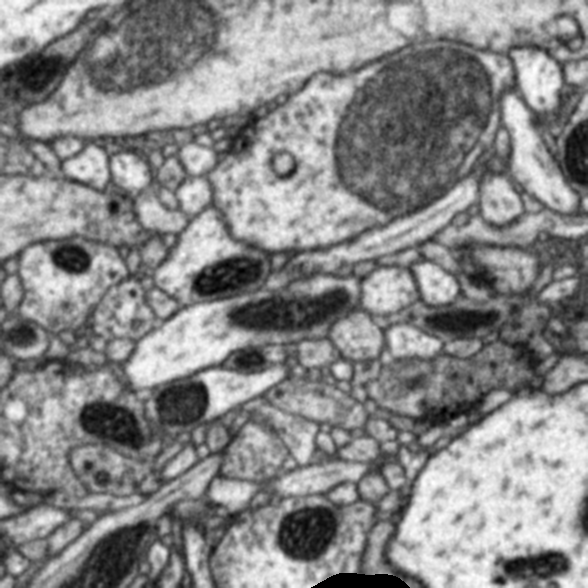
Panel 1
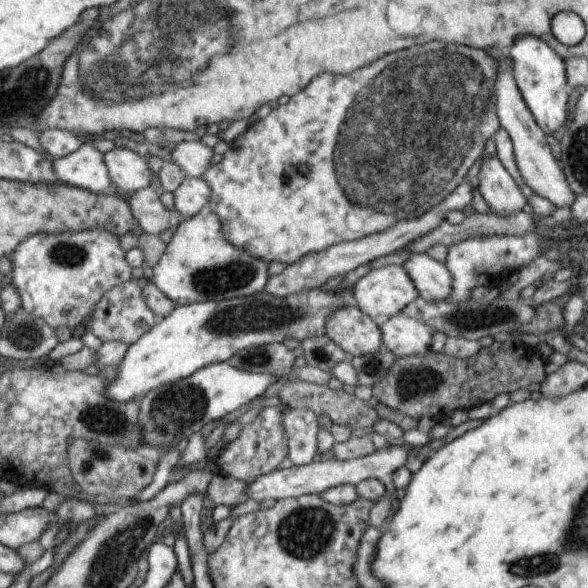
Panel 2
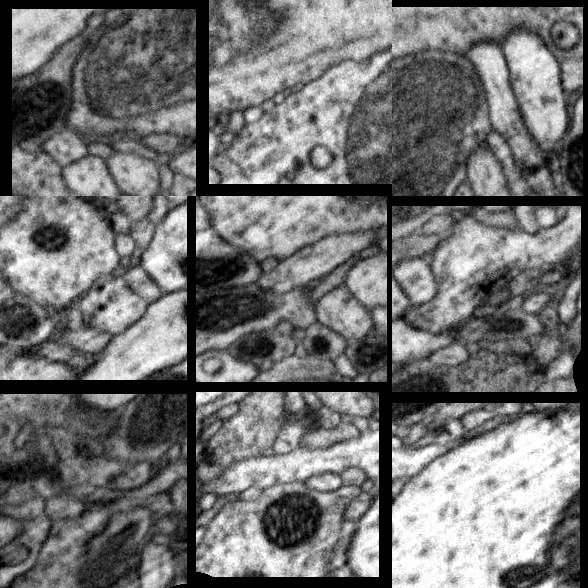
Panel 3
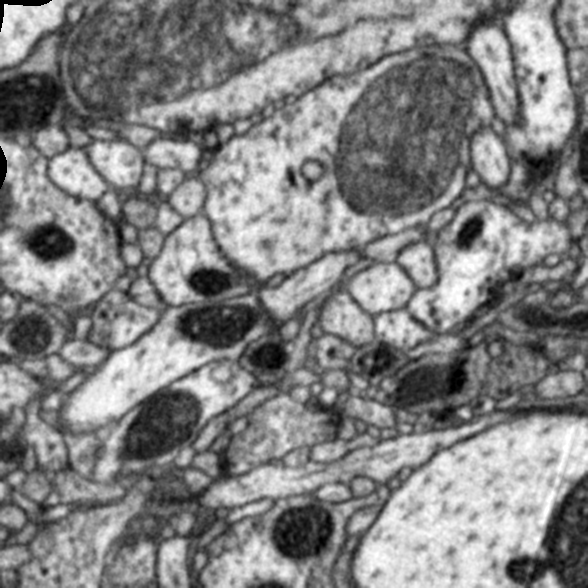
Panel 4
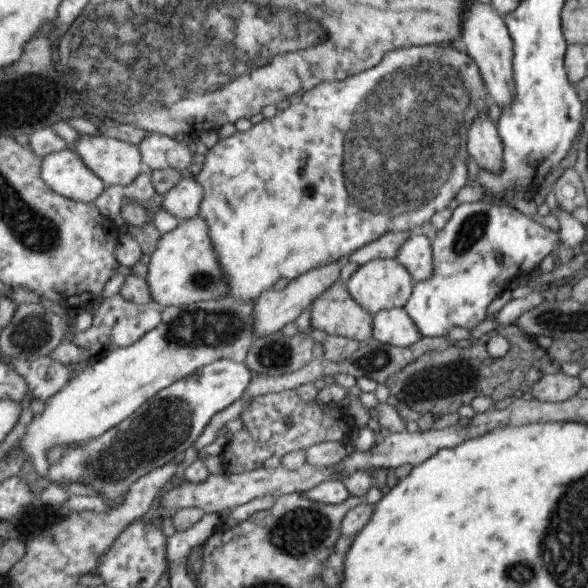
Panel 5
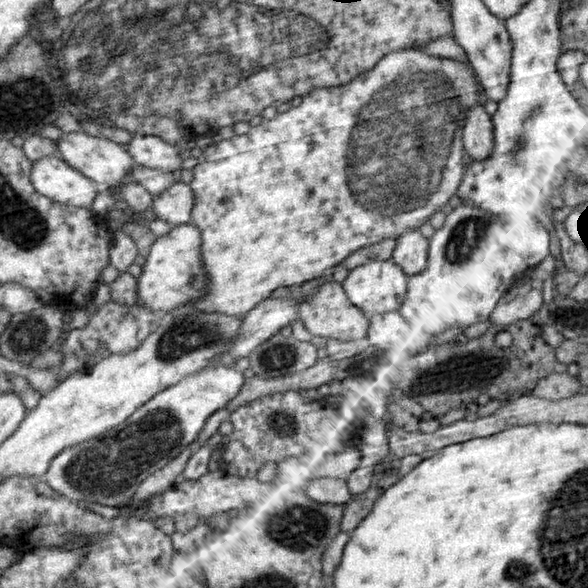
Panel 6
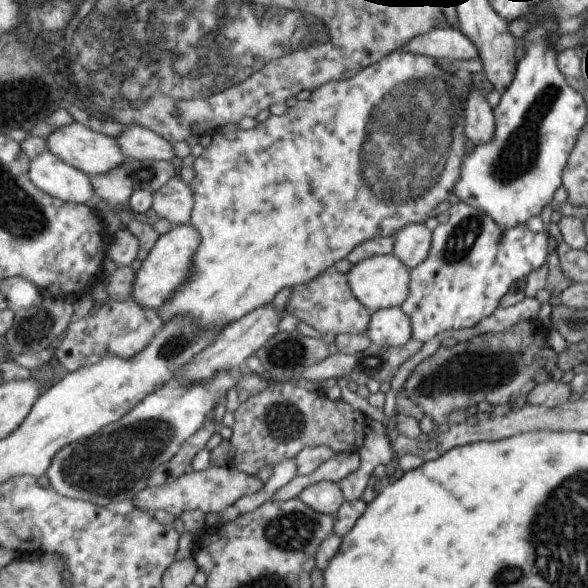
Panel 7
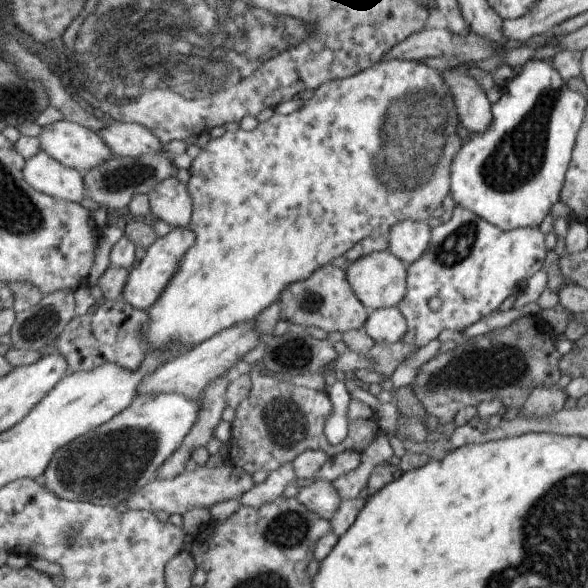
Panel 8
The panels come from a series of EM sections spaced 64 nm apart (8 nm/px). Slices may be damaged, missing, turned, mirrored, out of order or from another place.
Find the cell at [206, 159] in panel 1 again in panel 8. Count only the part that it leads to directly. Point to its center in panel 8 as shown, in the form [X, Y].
[132, 140]

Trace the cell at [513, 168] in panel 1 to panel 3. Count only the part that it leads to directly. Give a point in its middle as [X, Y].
[506, 120]

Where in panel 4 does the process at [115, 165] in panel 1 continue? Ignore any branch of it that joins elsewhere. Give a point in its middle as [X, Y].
[120, 163]

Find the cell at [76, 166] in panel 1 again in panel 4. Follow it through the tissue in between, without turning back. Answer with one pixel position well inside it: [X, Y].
[72, 170]

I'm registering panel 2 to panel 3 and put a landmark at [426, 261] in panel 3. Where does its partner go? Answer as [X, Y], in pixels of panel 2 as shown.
[434, 252]

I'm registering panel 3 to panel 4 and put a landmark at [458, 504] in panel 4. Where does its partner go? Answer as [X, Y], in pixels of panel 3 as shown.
[449, 515]

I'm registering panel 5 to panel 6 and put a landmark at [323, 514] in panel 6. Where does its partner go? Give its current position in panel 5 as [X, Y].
[320, 518]

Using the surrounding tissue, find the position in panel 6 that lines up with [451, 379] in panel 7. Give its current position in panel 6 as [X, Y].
[454, 375]

